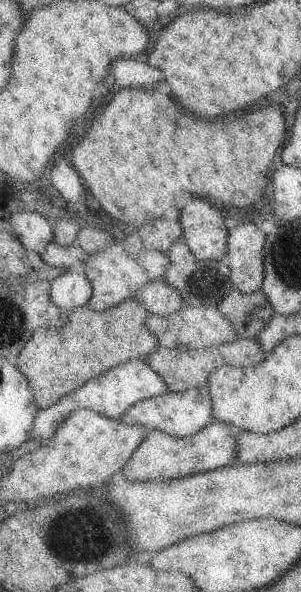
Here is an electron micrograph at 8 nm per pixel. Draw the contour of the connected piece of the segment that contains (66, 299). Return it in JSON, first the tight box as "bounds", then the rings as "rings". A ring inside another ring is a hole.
{"bounds":[52,270,95,313],"rings":[[[83,270],[69,271],[52,282],[53,300],[71,313],[90,304],[95,294],[95,283]]]}

